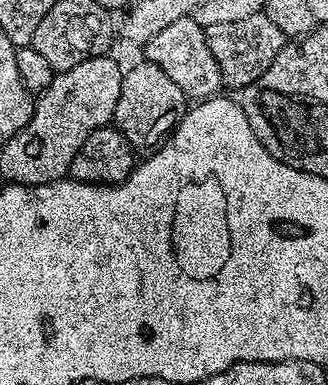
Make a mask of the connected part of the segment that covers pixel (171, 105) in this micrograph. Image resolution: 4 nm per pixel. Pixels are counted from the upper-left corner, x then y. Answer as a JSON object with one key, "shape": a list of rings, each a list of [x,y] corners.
{"shape":[[[140,60],[126,69],[121,76],[121,95],[119,104],[115,104],[112,125],[132,144],[134,151],[152,151],[172,134],[187,109],[187,99],[183,88],[159,68],[159,64]]]}

